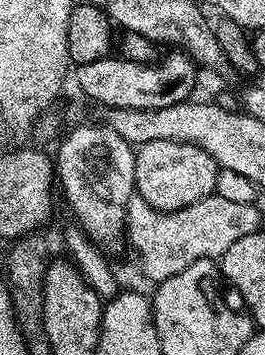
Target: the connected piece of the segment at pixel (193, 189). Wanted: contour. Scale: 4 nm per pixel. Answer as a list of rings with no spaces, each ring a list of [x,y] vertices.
[[[153,141],[137,146],[134,155],[134,187],[137,196],[160,213],[171,213],[215,192],[220,166],[195,145],[175,141]]]

